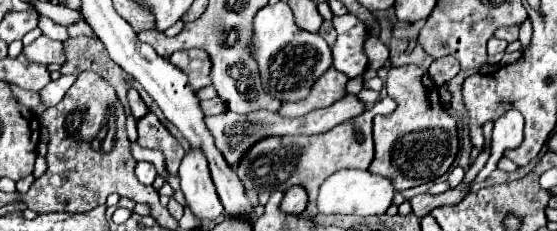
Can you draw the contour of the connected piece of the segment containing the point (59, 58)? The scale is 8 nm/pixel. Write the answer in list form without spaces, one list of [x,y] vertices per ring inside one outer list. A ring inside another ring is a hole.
[[[40,36],[30,46],[24,46],[24,56],[34,64],[50,64],[50,62],[62,64],[64,62],[62,42],[54,42],[46,36]]]

